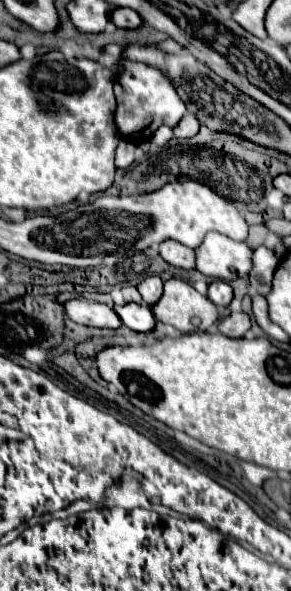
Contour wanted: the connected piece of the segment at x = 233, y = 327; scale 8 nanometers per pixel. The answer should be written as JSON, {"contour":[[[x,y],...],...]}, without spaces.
{"contour":[[[234,312],[218,324],[218,332],[228,338],[242,338],[246,330],[250,330],[250,318],[244,312]]]}

